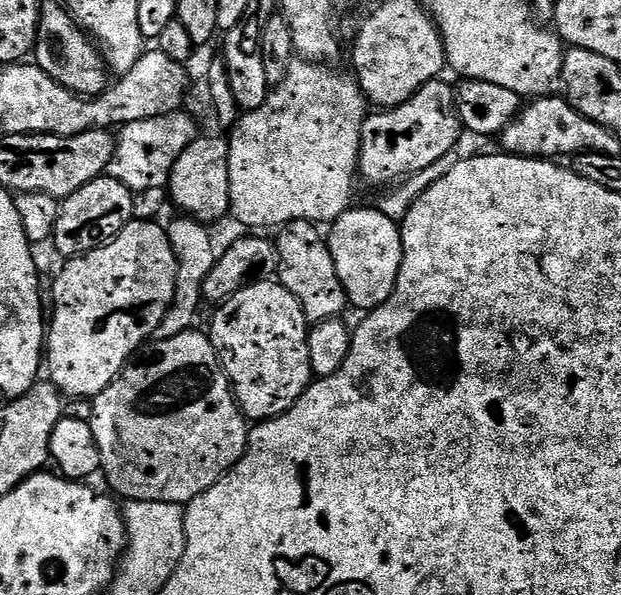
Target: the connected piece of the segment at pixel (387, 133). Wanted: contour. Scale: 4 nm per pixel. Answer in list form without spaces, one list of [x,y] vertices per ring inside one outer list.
[[[441,78],[433,79],[399,107],[367,114],[362,123],[358,158],[358,170],[365,182],[367,179],[374,187],[389,188],[420,173],[420,169],[428,169],[428,165],[440,161],[440,157],[451,154],[457,148],[454,146],[464,135],[464,128],[458,120],[458,107],[454,104],[455,88],[442,82]]]

